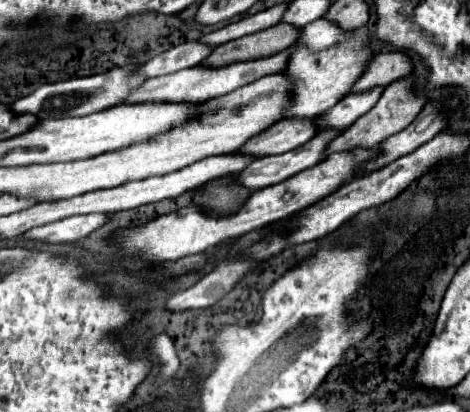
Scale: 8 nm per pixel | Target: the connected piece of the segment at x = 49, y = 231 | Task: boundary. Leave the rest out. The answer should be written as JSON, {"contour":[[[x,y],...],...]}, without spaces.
{"contour":[[[77,214],[29,230],[27,234],[23,234],[23,238],[35,238],[45,242],[75,242],[105,226],[109,218],[111,214]]]}

